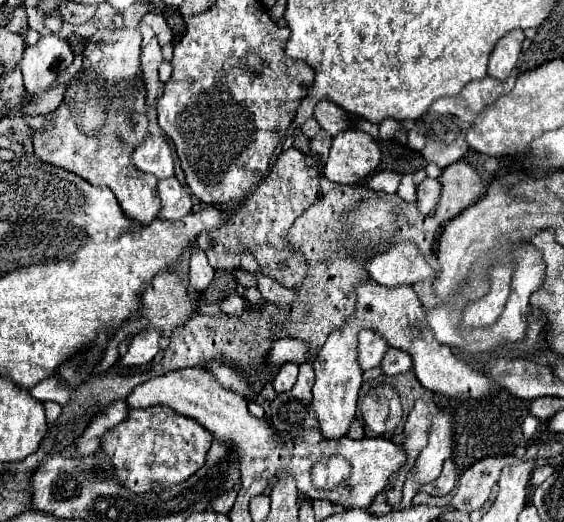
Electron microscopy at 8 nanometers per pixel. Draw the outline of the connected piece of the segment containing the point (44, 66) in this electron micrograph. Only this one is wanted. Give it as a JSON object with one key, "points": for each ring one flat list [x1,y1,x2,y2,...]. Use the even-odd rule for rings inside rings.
{"points":[[46,34,34,46,28,46,18,62,26,92,30,96,46,92,56,82,60,72,72,64,72,58,74,54,70,44,54,34]]}

